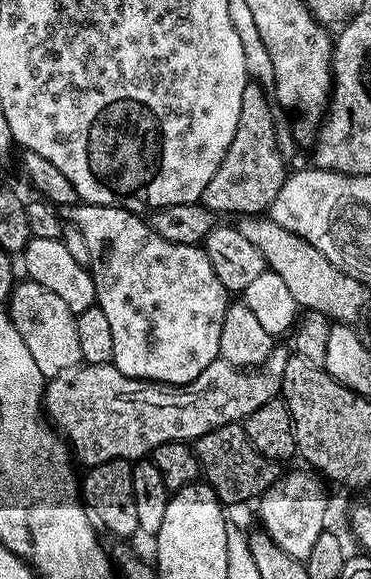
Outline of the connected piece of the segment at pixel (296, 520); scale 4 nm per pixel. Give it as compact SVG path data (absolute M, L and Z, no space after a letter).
M306 471L283 474L260 496L257 504L258 513L262 517L261 526L270 534L274 543L292 557L303 561L310 558L312 545L316 545L316 537L320 537L320 533L327 526L323 480L317 474Z

